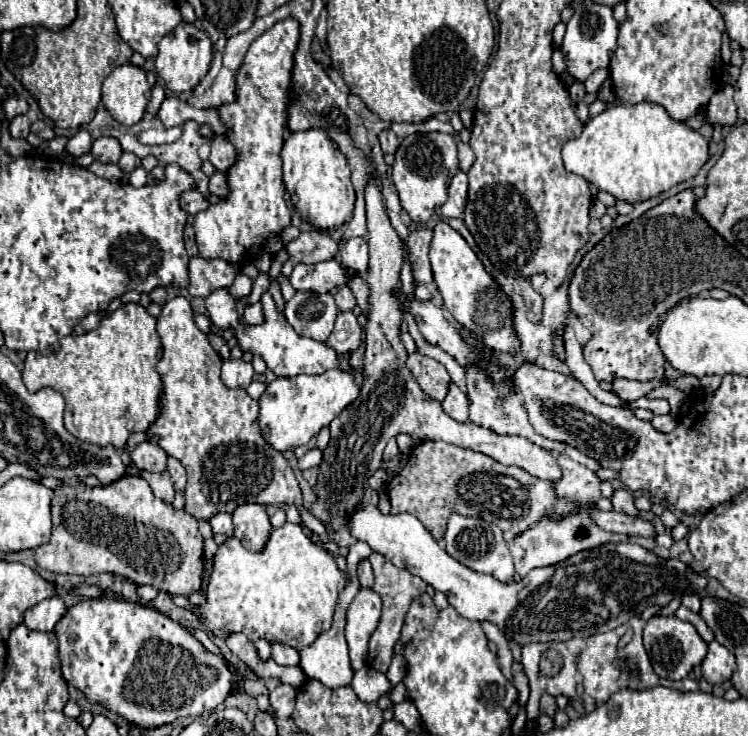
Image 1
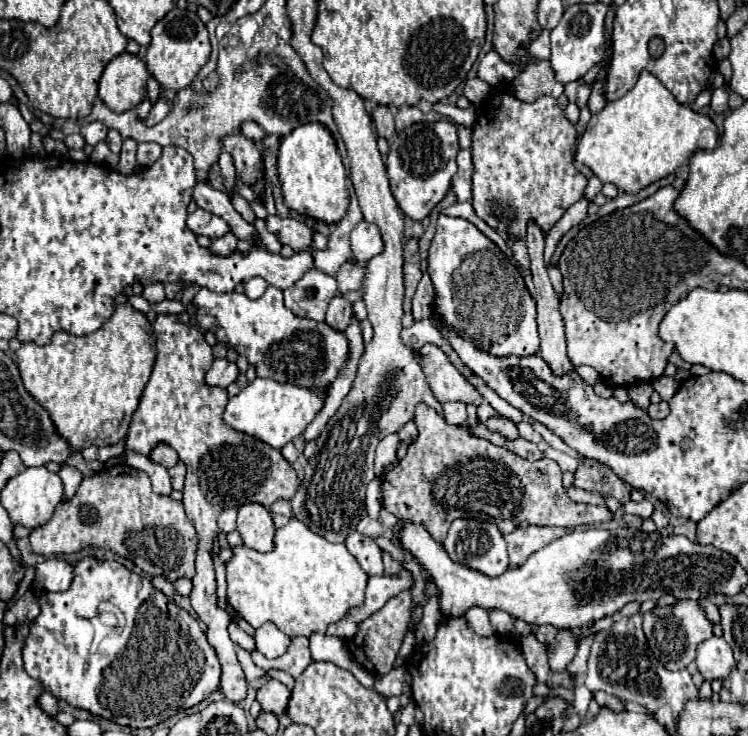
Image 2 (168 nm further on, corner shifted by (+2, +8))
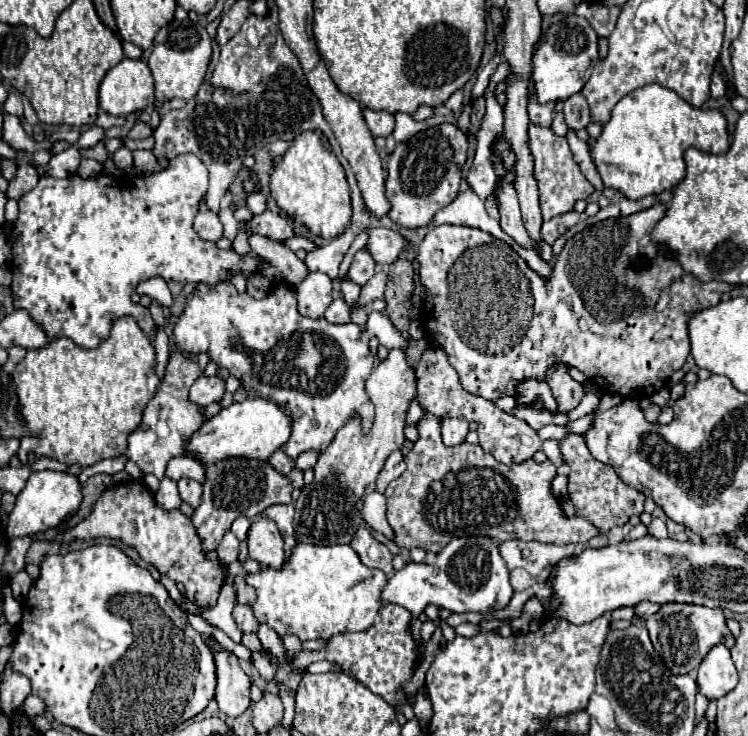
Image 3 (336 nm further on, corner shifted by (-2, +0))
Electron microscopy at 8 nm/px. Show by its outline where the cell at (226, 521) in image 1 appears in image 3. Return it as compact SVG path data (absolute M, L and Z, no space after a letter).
M239 516L233 526L231 526L231 532L239 538L239 540L245 540L247 538L247 532L249 532L249 526L251 526L251 520L247 516Z

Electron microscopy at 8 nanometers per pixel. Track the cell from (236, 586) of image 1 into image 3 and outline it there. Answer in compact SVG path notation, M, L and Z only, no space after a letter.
M297 544L281 570L261 568L259 574L247 576L247 582L257 590L257 600L251 606L255 618L269 624L277 634L295 634L301 640L327 640L341 632L369 628L383 606L381 590L387 580L385 572L365 566L349 544Z

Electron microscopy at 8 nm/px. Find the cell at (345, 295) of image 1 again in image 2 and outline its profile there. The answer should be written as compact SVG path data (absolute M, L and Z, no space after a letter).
M345 262L335 280L337 280L337 286L339 286L339 292L341 294L347 294L351 290L359 290L361 288L361 282L363 282L363 274L365 274L365 268L357 262Z

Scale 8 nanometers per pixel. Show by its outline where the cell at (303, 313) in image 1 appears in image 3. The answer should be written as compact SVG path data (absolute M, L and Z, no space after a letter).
M309 272L309 276L295 286L299 312L309 318L321 318L333 300L331 278L323 272Z

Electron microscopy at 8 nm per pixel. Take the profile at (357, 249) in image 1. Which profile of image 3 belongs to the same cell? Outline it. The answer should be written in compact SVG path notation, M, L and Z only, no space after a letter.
M371 228L367 250L379 264L393 264L405 250L409 250L409 240L393 228Z

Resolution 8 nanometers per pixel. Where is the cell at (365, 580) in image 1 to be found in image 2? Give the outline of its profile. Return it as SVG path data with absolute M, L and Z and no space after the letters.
M351 532L345 540L347 550L357 558L359 566L367 576L383 574L383 562L381 562L381 548L369 538L359 532Z

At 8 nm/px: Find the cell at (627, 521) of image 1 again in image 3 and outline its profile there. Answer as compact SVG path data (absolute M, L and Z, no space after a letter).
M425 414L419 422L419 440L413 444L411 452L405 456L405 472L389 484L385 490L387 498L387 520L393 528L393 542L401 548L423 548L431 552L441 552L451 538L461 536L487 536L497 542L511 538L519 540L537 540L545 544L569 544L569 542L587 542L597 536L597 528L587 520L573 516L567 518L551 494L551 480L557 474L555 466L545 460L537 464L535 460L525 460L521 464L505 466L497 462L491 454L483 452L479 444L463 442L459 446L445 446L441 442L441 424L433 414Z

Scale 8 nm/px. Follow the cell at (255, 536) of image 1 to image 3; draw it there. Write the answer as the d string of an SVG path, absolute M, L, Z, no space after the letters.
M259 518L251 524L249 536L249 558L257 560L261 566L281 568L285 564L283 556L283 536L277 530L277 524L269 518Z

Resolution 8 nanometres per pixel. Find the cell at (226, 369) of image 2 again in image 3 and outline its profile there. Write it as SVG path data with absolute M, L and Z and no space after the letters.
M199 376L189 390L189 400L193 400L193 404L197 404L197 406L207 406L211 402L219 402L223 398L223 394L225 394L223 380L219 380L217 376L213 376L213 378Z

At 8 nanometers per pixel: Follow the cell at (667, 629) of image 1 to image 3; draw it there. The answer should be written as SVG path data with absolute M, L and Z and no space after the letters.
M663 604L659 612L647 616L647 630L655 652L673 674L691 674L697 670L707 652L731 634L721 608L705 608L699 604Z

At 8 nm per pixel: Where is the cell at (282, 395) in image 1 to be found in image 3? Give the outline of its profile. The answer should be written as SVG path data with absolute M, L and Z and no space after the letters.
M265 398L243 400L223 408L217 416L205 420L205 424L187 440L185 450L197 456L201 462L215 464L225 458L257 458L267 460L275 450L279 450L291 434L291 418Z

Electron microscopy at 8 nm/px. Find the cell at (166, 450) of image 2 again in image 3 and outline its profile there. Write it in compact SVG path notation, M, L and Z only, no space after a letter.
M177 456L167 464L167 476L171 480L181 480L181 478L191 478L197 480L199 484L205 482L205 466L189 456Z

